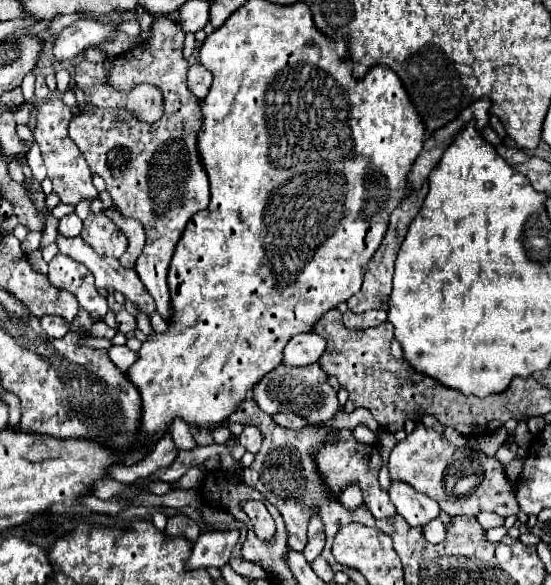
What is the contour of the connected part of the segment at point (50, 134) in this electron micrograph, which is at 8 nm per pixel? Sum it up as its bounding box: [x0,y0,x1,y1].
[34,97,98,205]

